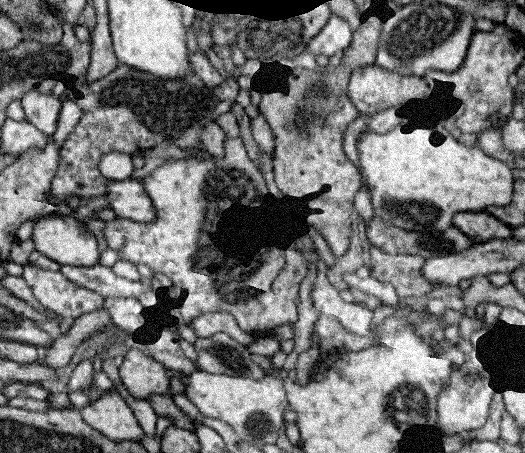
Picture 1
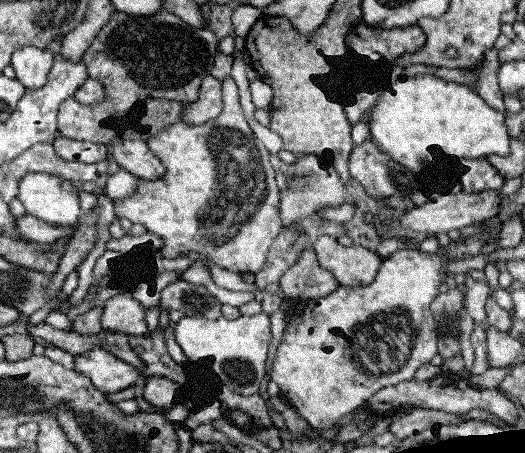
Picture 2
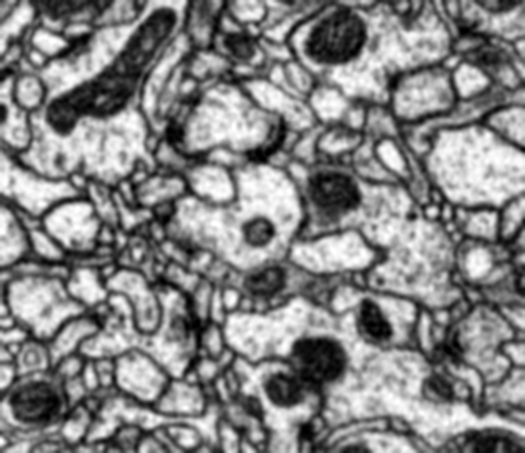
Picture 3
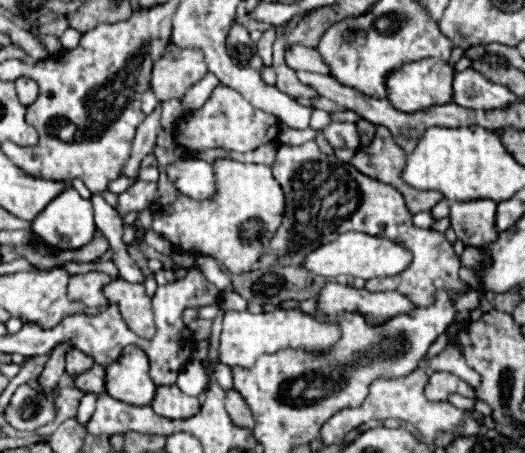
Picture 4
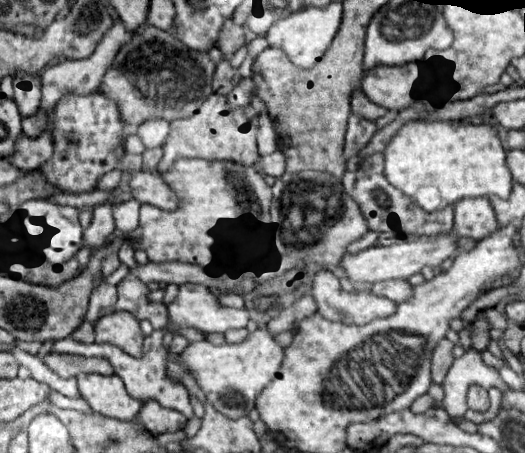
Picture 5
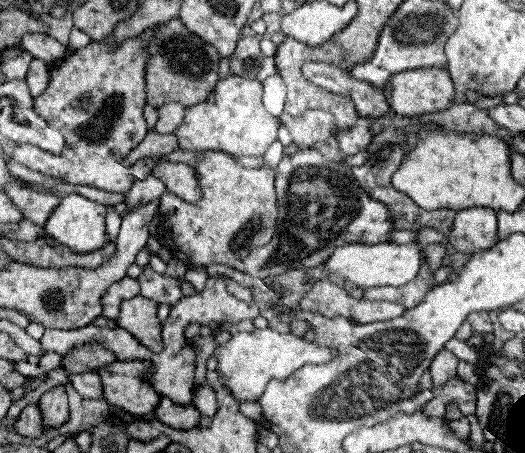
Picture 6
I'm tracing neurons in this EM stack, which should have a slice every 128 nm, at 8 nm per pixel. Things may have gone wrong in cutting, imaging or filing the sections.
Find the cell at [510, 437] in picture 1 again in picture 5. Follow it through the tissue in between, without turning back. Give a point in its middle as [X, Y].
[469, 371]

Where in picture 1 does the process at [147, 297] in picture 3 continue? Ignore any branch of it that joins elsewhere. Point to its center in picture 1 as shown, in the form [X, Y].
[142, 375]

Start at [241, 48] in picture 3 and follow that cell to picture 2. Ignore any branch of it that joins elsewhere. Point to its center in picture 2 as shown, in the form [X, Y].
[221, 68]

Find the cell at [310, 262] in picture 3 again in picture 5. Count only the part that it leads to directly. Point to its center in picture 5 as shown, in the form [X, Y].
[375, 265]

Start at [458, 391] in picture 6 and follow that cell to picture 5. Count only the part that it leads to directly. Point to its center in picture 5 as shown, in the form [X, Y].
[477, 396]

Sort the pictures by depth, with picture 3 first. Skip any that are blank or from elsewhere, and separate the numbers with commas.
3, 4, 6, 5, 2, 1

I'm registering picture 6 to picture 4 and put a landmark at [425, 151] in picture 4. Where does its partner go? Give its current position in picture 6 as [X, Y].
[429, 162]

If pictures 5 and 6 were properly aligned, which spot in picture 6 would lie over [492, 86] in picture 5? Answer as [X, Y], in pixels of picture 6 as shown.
[506, 96]

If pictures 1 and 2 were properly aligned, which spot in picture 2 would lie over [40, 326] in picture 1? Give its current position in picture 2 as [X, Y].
[16, 280]

